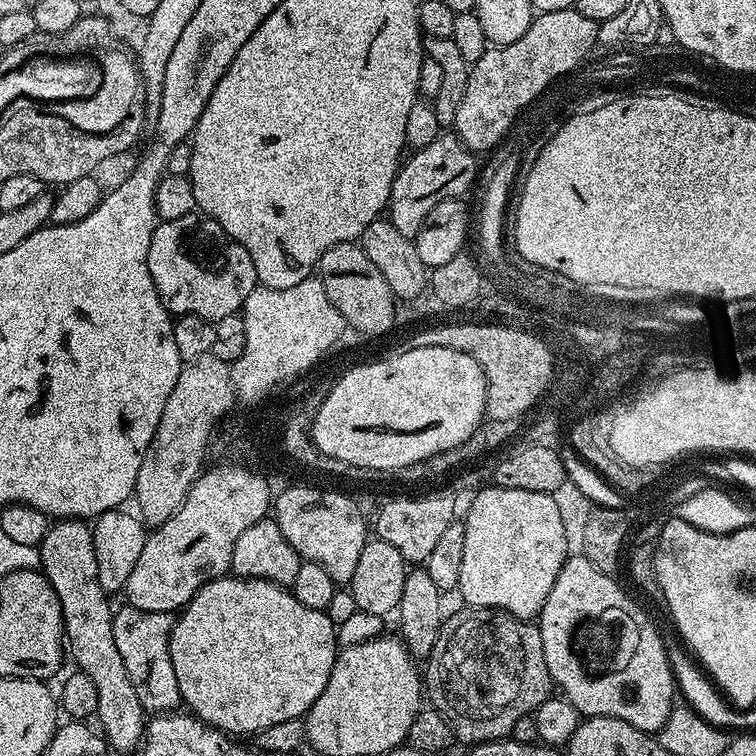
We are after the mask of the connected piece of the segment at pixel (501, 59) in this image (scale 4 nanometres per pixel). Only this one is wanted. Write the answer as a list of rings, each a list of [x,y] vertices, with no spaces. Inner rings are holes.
[[[576,7],[563,8],[562,10],[550,10],[533,15],[530,22],[530,30],[518,38],[518,42],[510,42],[510,46],[497,48],[490,46],[478,58],[478,62],[468,69],[468,81],[466,82],[466,94],[462,94],[462,103],[458,105],[458,114],[454,125],[454,135],[470,149],[473,154],[484,154],[489,149],[489,144],[495,143],[496,128],[498,134],[504,132],[508,126],[508,121],[512,120],[513,113],[516,112],[524,101],[529,100],[545,81],[552,76],[562,72],[566,68],[571,68],[576,63],[579,56],[586,56],[597,47],[596,30],[597,21],[586,18]]]

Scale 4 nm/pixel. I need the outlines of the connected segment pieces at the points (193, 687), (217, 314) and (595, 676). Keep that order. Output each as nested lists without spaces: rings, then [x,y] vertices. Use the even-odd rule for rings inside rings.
[[[231,574],[219,576],[206,586],[202,586],[202,590],[198,590],[192,601],[185,604],[175,617],[170,634],[170,662],[174,662],[174,678],[178,678],[181,701],[191,715],[206,721],[211,728],[218,728],[229,734],[240,734],[236,732],[259,734],[270,726],[278,726],[278,722],[301,719],[310,710],[310,706],[314,706],[318,694],[326,690],[326,682],[330,682],[330,670],[334,670],[337,651],[338,628],[328,617],[327,611],[319,612],[310,610],[310,606],[302,606],[302,602],[298,602],[298,598],[294,598],[292,591],[283,584],[275,584],[269,580],[248,580],[244,576]]]
[[[203,214],[160,220],[150,238],[148,269],[162,302],[176,318],[196,315],[217,322],[239,313],[247,295],[258,286],[250,254]]]
[[[569,555],[558,578],[554,578],[554,586],[538,617],[542,654],[553,685],[585,717],[622,718],[622,722],[630,722],[630,726],[638,726],[638,730],[656,734],[668,721],[674,707],[674,679],[668,650],[651,622],[640,613],[639,606],[614,580],[611,575],[596,569],[584,555]]]

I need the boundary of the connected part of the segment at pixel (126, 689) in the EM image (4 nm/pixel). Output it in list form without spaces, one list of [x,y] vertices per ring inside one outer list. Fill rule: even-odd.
[[[60,520],[49,527],[44,540],[39,544],[39,549],[40,568],[44,577],[50,582],[50,586],[58,594],[58,602],[62,606],[67,651],[71,659],[72,656],[76,659],[75,667],[90,678],[94,678],[94,686],[98,686],[98,710],[95,719],[100,720],[101,726],[104,727],[102,736],[113,749],[116,747],[120,752],[132,752],[136,748],[137,751],[144,738],[146,713],[142,702],[138,702],[138,694],[134,691],[126,665],[122,662],[122,654],[118,654],[118,645],[114,642],[112,629],[114,608],[108,605],[109,593],[104,592],[102,583],[98,580],[98,563],[92,529],[83,520]]]

